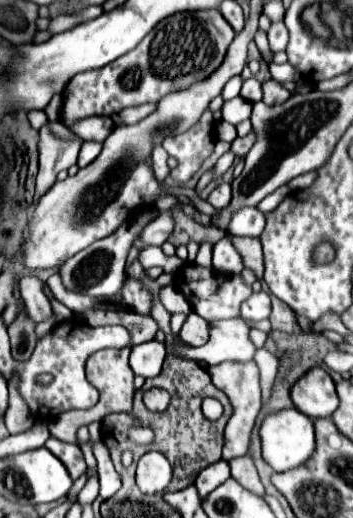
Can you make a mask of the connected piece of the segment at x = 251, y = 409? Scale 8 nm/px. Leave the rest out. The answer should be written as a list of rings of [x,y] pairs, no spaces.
[[[225,362],[225,364],[217,364],[217,366],[209,366],[207,370],[211,374],[213,384],[223,390],[231,404],[233,404],[233,416],[227,422],[225,428],[225,446],[223,446],[223,460],[233,460],[237,456],[245,456],[247,448],[249,448],[249,440],[251,440],[251,430],[255,426],[255,418],[261,410],[261,388],[259,388],[259,370],[257,364],[233,364],[233,362]]]

